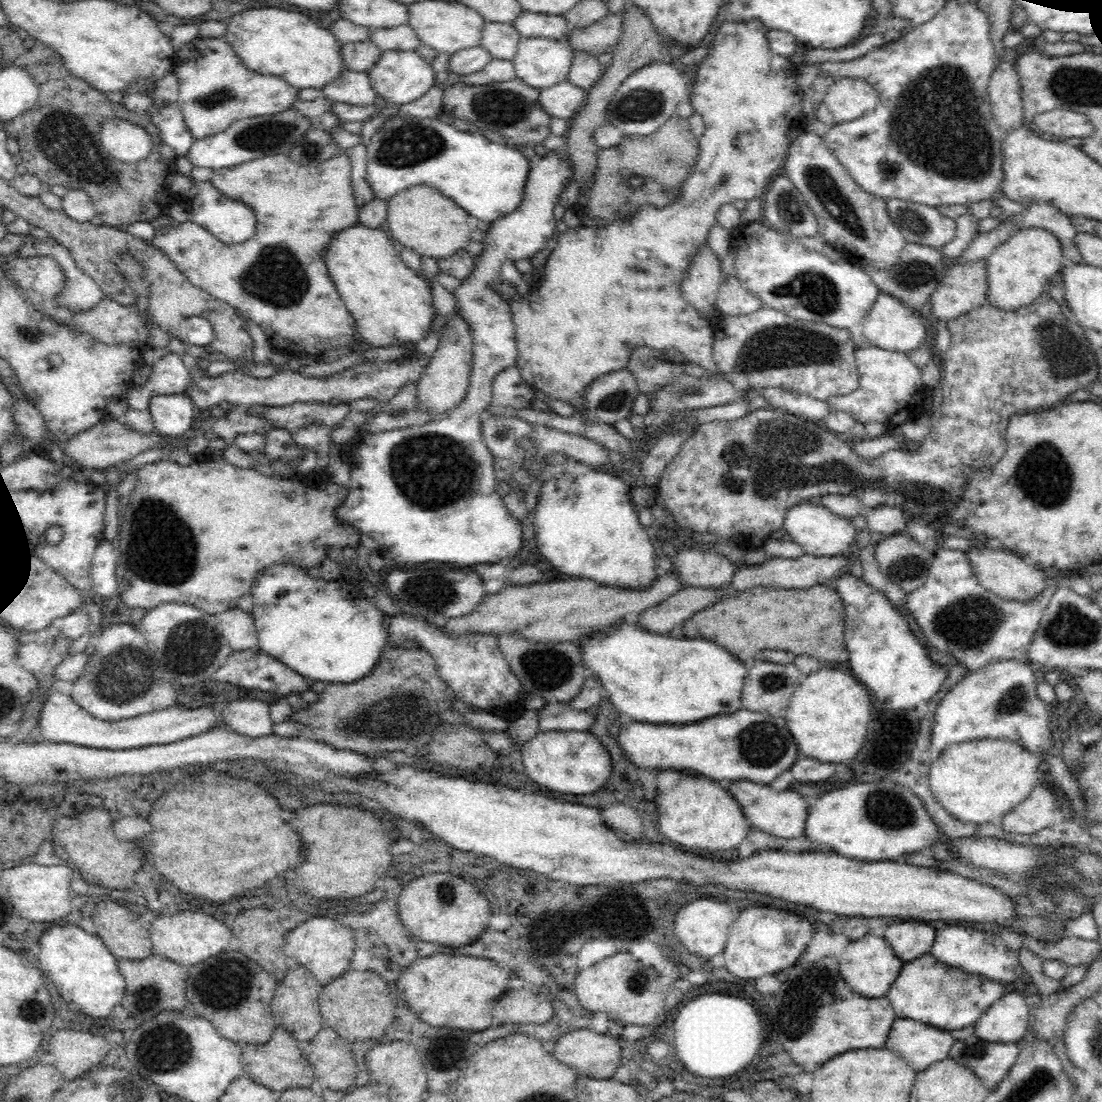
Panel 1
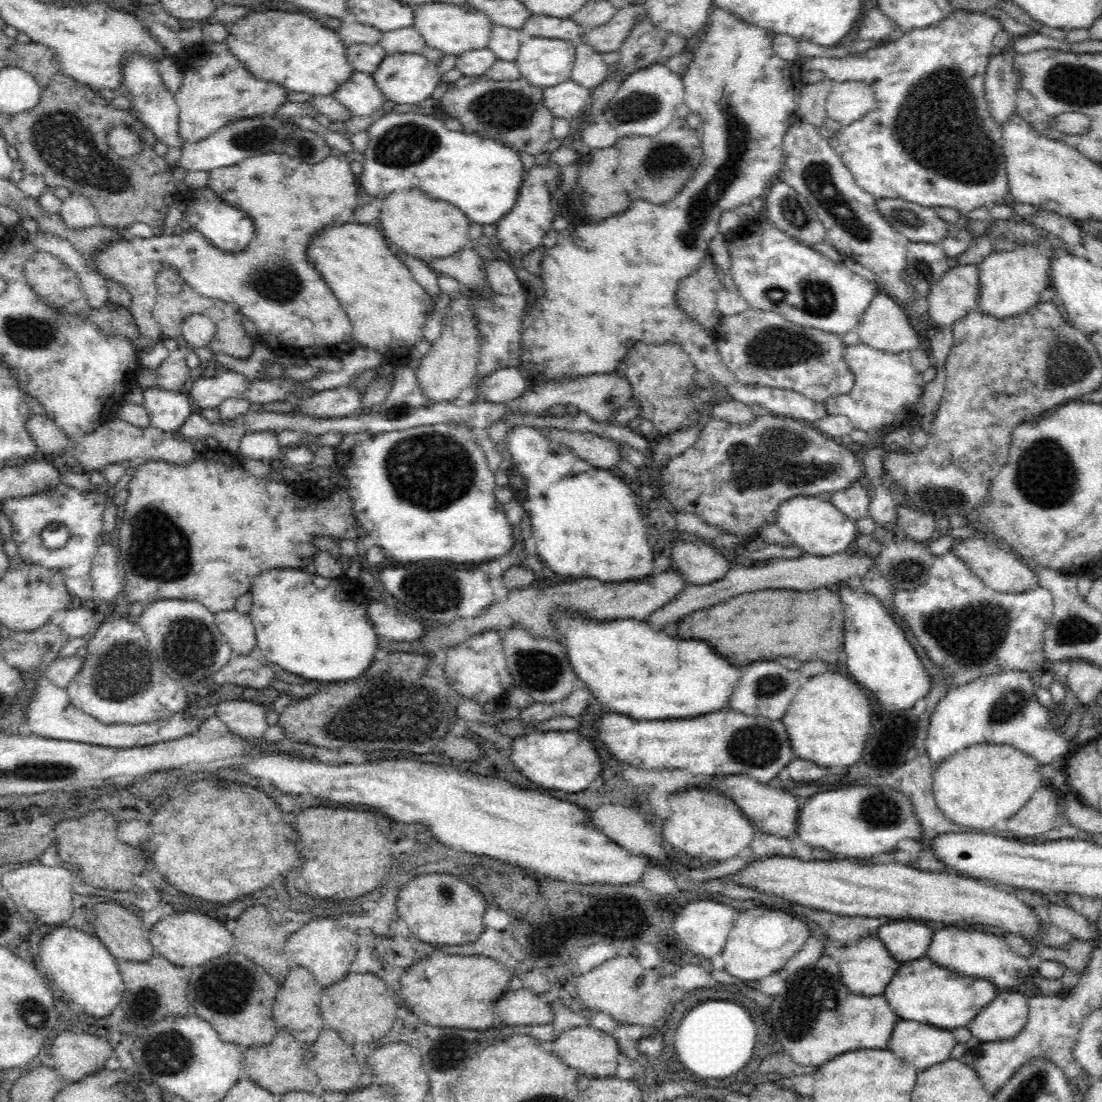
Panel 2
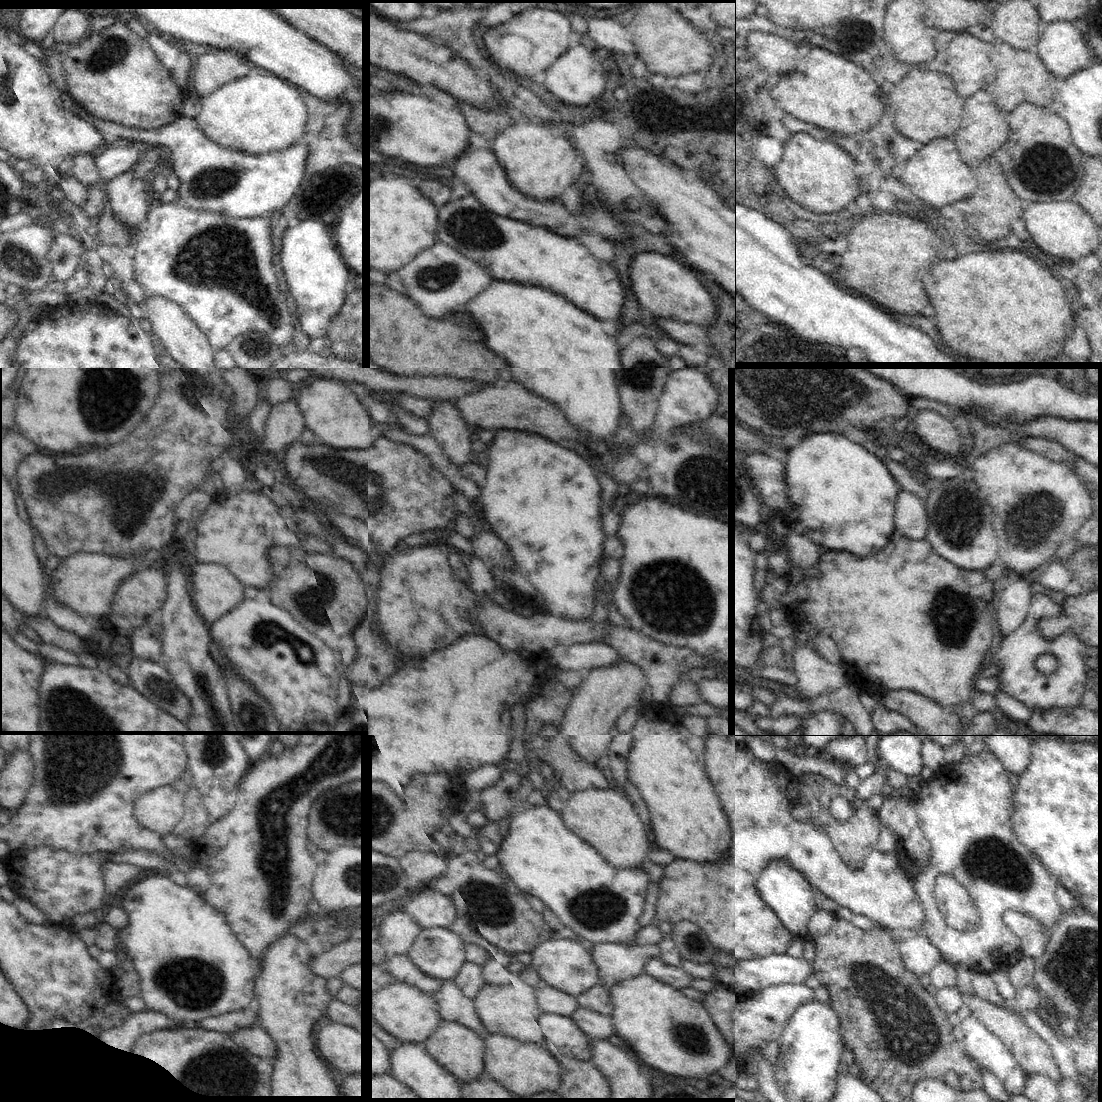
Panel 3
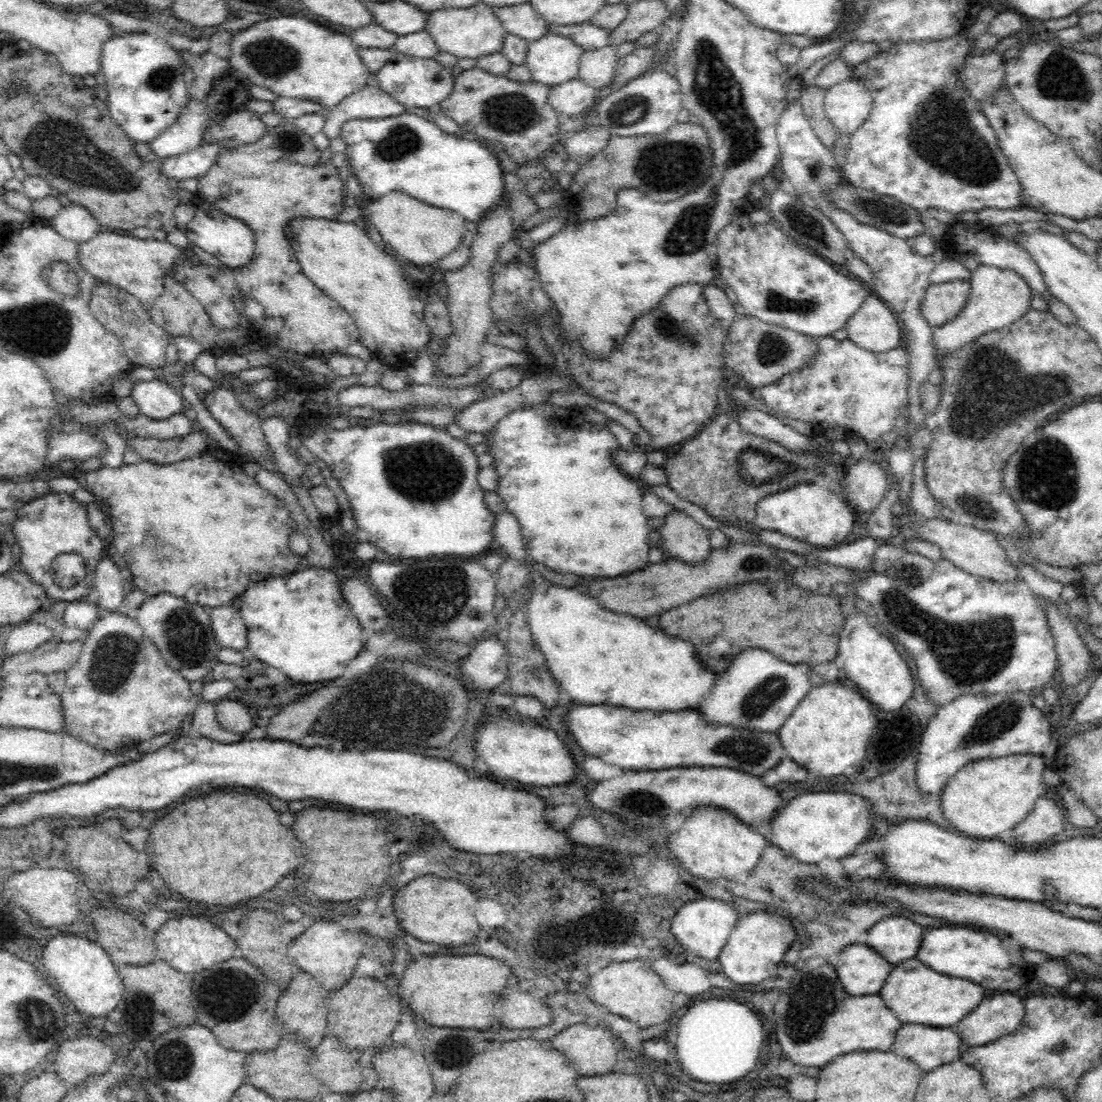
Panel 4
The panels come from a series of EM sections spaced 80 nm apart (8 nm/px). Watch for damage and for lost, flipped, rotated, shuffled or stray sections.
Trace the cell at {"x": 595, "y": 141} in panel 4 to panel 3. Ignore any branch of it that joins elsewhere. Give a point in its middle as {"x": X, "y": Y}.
{"x": 424, "y": 865}

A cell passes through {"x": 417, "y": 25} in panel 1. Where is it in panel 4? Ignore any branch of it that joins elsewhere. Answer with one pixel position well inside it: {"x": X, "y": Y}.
{"x": 472, "y": 33}

